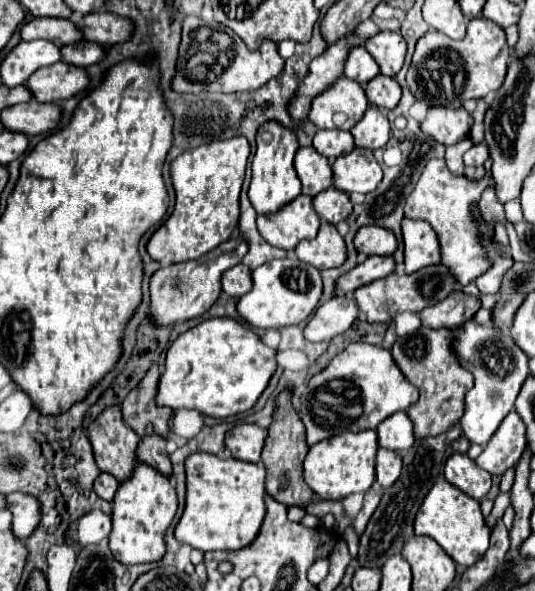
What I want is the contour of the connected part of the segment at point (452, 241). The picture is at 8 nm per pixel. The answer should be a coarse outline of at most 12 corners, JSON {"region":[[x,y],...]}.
{"region":[[424,167],[404,215],[438,235],[458,285],[490,267],[468,217],[490,179]]}

